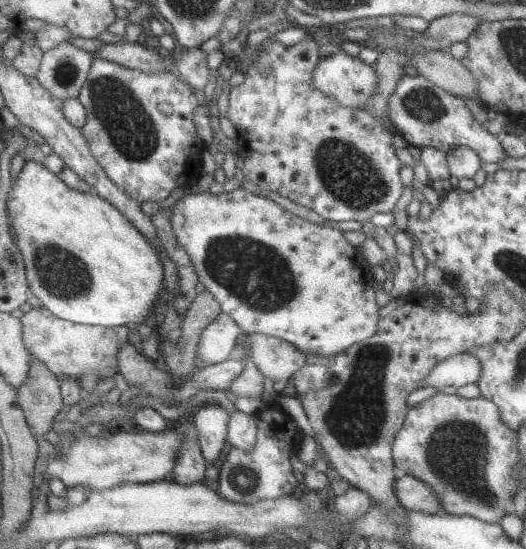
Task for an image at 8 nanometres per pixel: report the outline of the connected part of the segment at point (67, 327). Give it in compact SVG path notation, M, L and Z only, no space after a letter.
M43 306L32 308L30 312L24 313L20 320L22 320L22 330L24 330L24 344L30 349L33 358L42 359L42 361L46 362L50 369L56 373L56 377L58 377L60 382L62 382L64 377L70 377L70 379L82 382L80 377L84 373L92 373L94 371L102 373L104 378L112 377L119 372L119 354L122 347L129 342L130 326L103 327L75 323L57 318Z

